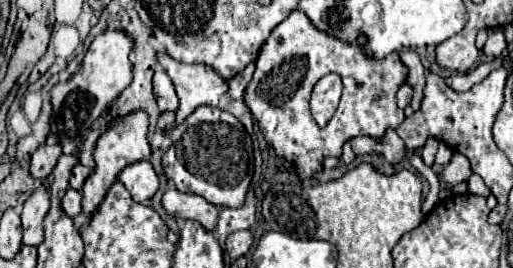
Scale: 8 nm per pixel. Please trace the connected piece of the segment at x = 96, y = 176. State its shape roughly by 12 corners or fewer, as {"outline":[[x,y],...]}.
{"outline":[[147,114],[117,118],[97,140],[83,186],[89,220],[129,164],[149,160]]}

